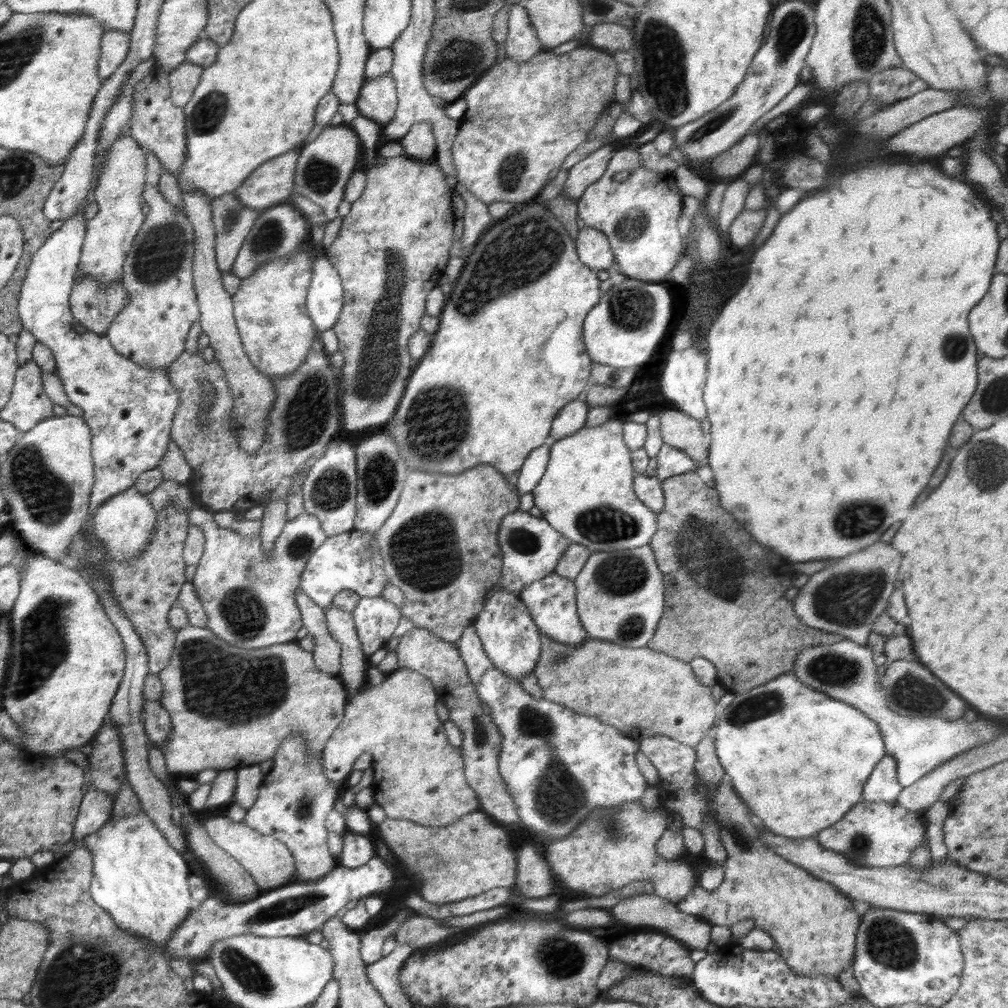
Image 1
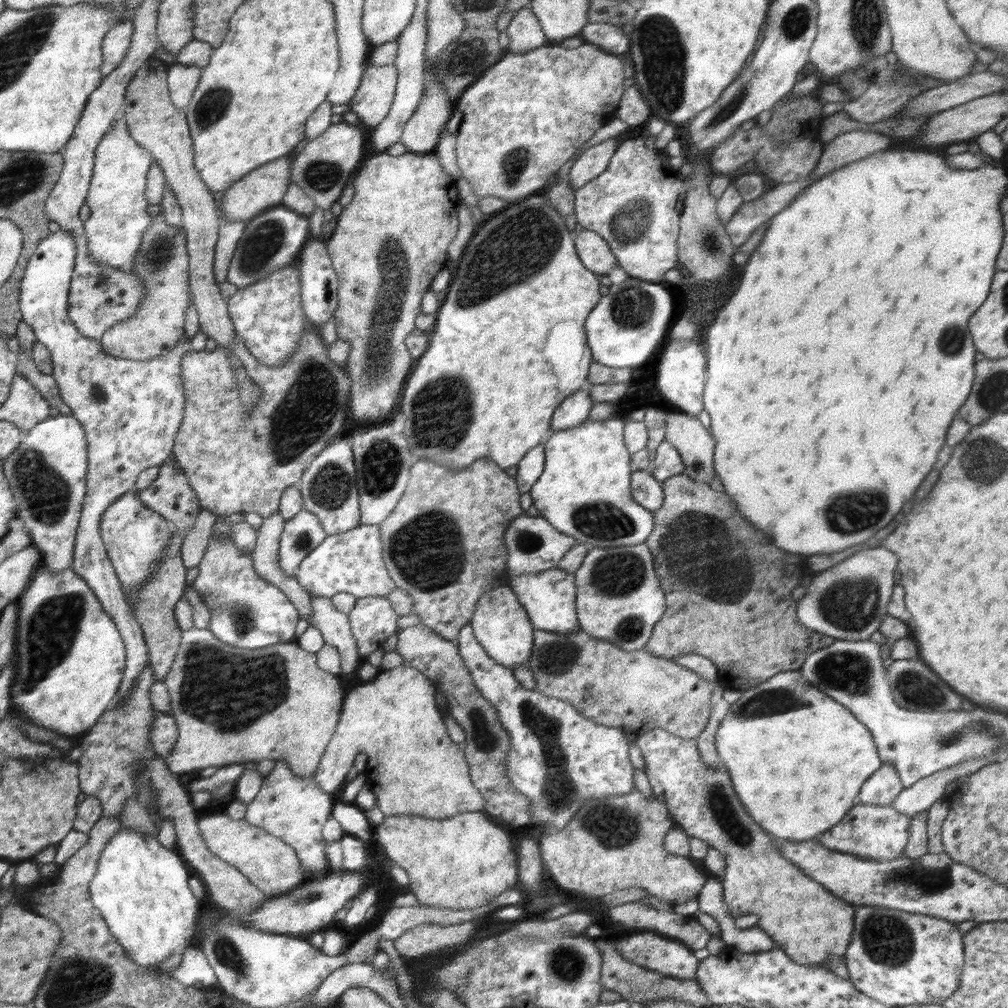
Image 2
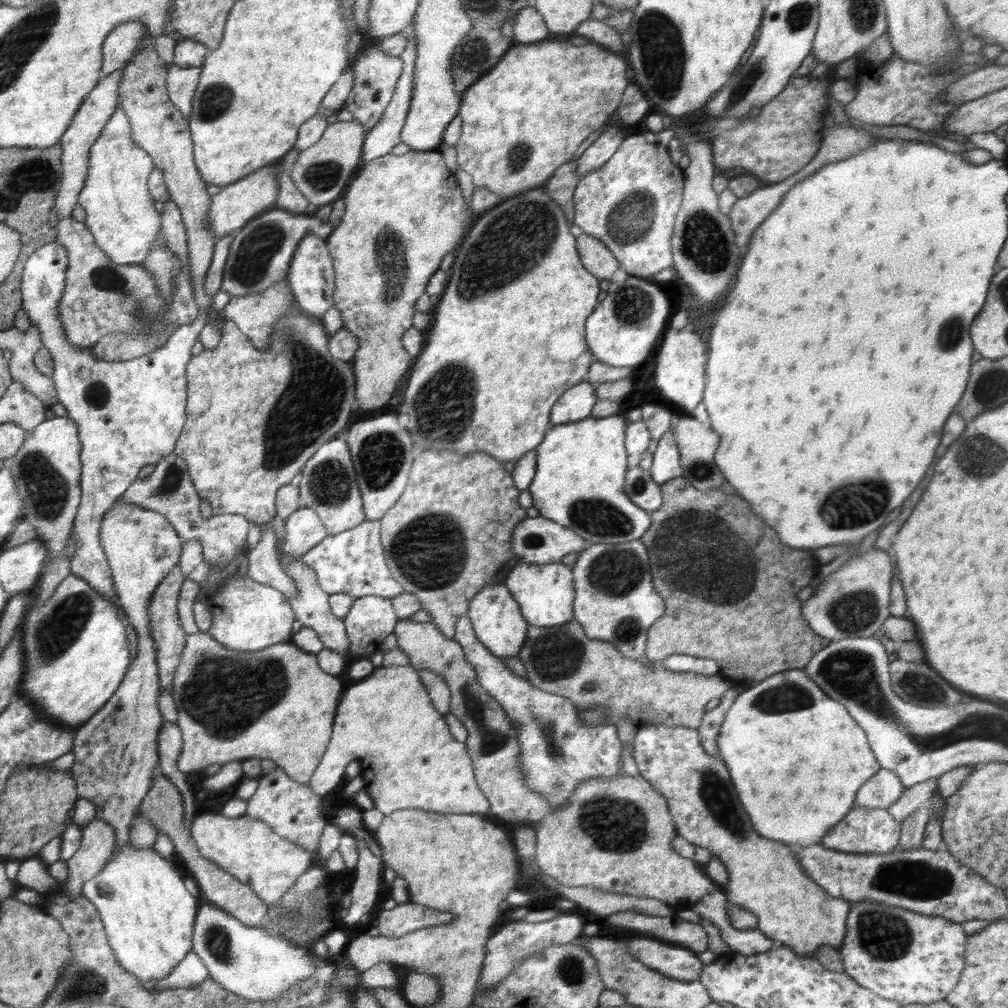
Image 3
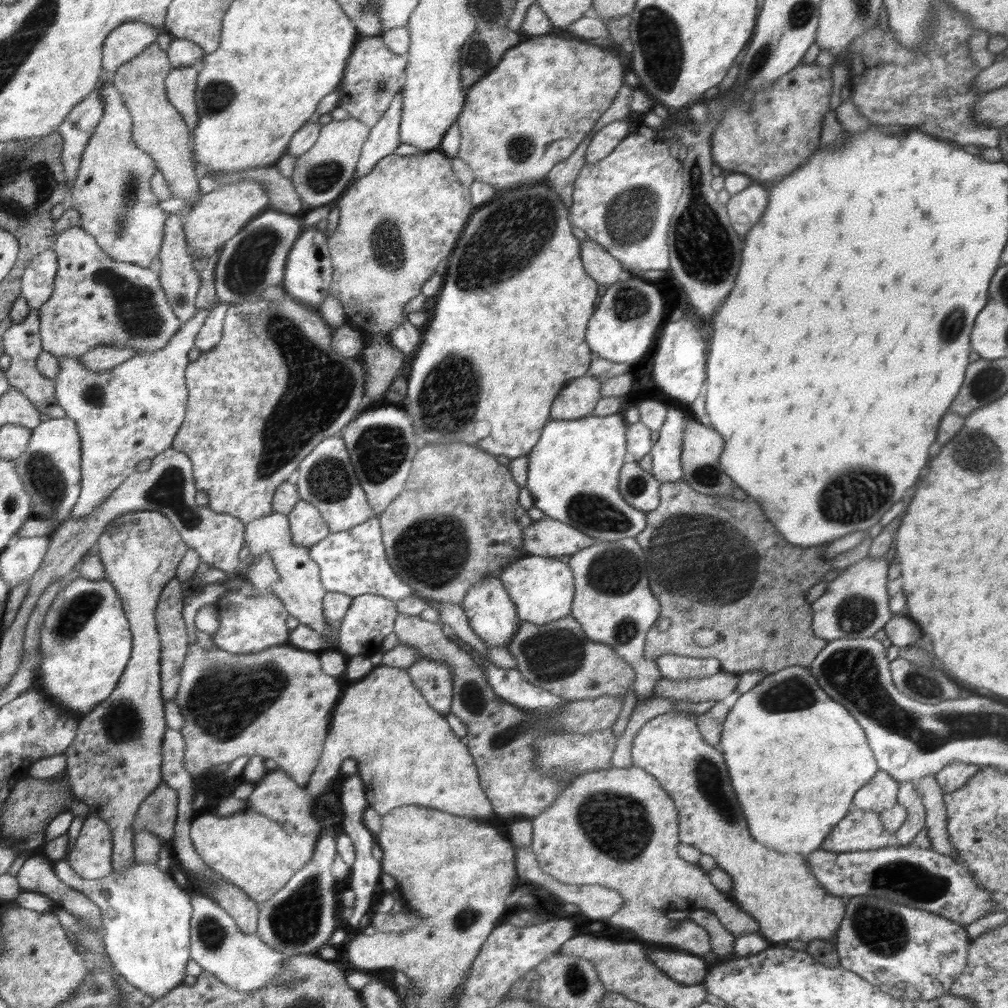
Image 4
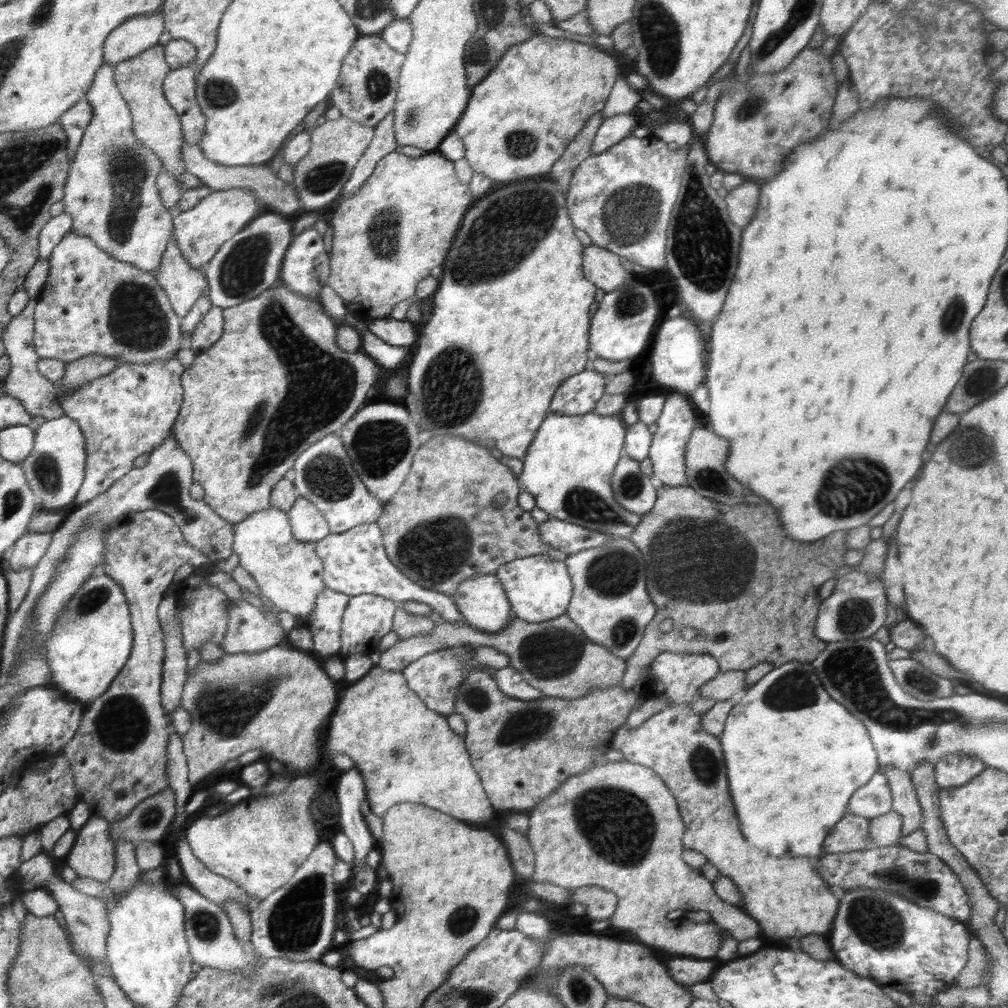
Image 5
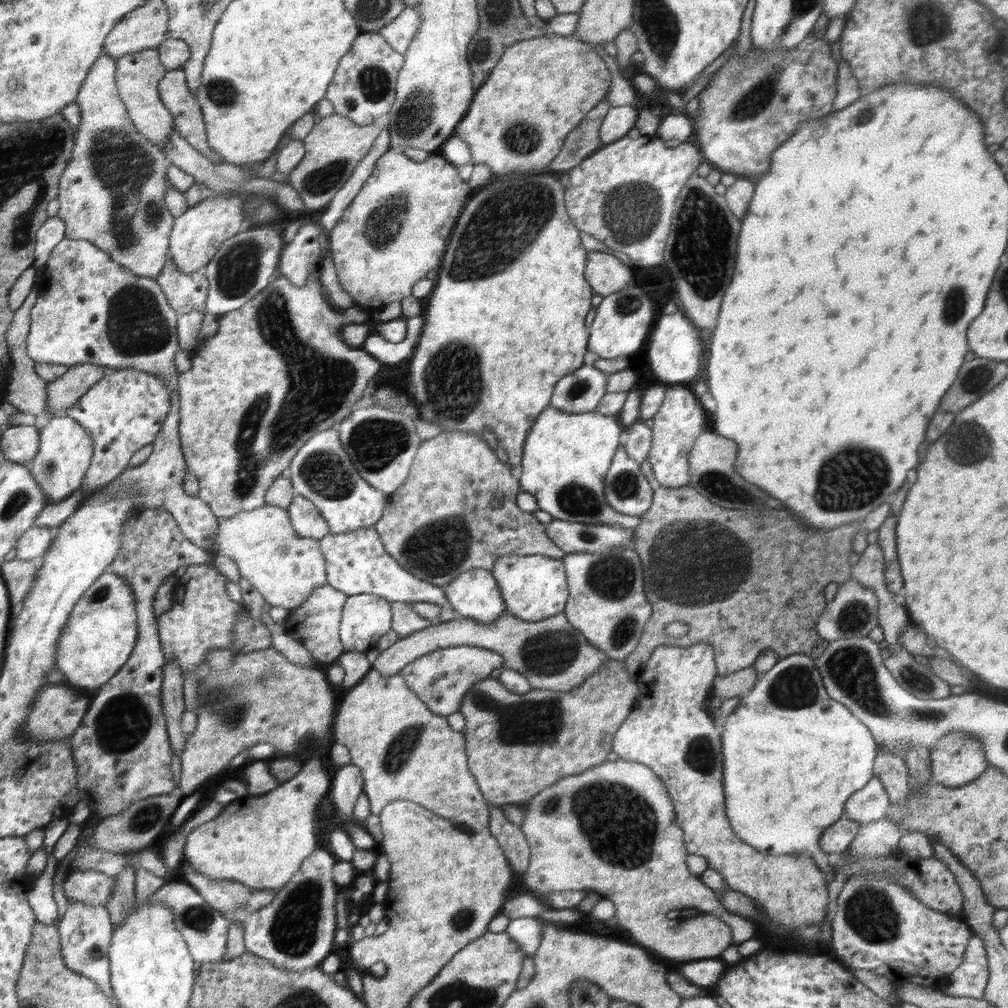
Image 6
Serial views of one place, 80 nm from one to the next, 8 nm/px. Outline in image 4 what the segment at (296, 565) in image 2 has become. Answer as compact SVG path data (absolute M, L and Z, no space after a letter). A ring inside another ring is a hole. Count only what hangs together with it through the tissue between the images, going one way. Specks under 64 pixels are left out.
M300 499L287 516L292 531L291 541L297 547L310 548L329 536L329 525L312 503Z

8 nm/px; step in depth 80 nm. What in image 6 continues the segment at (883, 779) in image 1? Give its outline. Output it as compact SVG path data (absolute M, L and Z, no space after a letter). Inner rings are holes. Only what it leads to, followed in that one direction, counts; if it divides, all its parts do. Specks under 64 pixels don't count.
M874 776L846 802L843 816L868 824L885 816L891 806L884 785Z

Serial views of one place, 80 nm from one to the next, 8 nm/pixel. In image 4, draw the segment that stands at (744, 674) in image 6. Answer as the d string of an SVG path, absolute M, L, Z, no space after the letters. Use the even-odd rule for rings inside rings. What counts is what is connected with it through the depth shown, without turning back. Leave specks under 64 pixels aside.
M720 670L718 673L708 678L685 678L685 680L670 680L669 678L660 678L656 683L655 692L649 697L672 698L672 700L682 700L682 702L706 702L708 700L724 700L729 694L732 694L738 686L739 675Z

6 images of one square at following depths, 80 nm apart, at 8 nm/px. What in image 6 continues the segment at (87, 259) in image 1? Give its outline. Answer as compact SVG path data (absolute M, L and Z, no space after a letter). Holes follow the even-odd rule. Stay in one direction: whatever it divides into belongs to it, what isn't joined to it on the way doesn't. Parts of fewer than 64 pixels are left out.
M105 52L89 70L85 85L76 98L80 120L75 130L76 140L64 176L60 178L59 216L66 225L65 237L87 240L106 251L114 262L125 266L138 276L155 279L166 262L168 236L171 236L174 214L164 204L166 186L166 156L146 135L139 133L132 116L117 90L117 63Z

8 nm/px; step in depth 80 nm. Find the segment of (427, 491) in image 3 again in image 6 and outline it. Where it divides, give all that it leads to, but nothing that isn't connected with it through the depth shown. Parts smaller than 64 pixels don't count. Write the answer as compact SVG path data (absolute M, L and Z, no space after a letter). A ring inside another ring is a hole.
M444 432L421 442L406 480L388 496L383 516L373 526L385 551L401 568L420 580L444 588L460 573L476 569L491 571L495 560L501 556L543 554L564 558L565 552L546 534L548 524L540 523L532 513L518 508L519 480L512 477L511 467L497 457L486 440L468 432Z

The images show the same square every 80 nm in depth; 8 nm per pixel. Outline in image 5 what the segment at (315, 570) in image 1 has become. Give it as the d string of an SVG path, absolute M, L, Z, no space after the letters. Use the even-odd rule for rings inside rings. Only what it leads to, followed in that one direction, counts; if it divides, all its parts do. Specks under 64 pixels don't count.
M377 522L364 523L340 534L330 533L322 541L316 542L316 553L324 564L324 581L328 588L351 597L359 594L377 594L392 602L402 603L410 599L424 602L432 607L433 612L442 615L444 620L451 623L464 623L465 618L457 609L453 597L436 590L425 589L394 567L386 554ZM510 666L498 669L493 679L497 682L498 688L508 697L523 701L537 701L546 697L541 690L530 686L530 683Z

